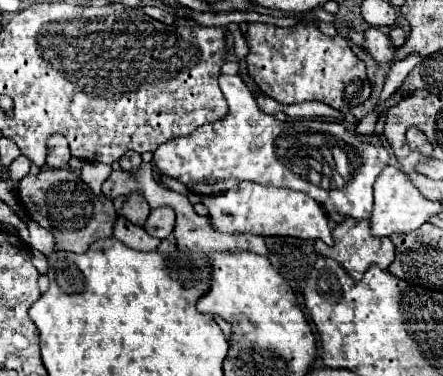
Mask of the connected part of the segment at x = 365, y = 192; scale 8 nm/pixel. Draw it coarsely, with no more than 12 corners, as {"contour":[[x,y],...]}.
{"contour":[[238,75],[216,123],[154,165],[192,193],[288,187],[328,217],[370,219],[390,161],[378,135],[280,123]]}

